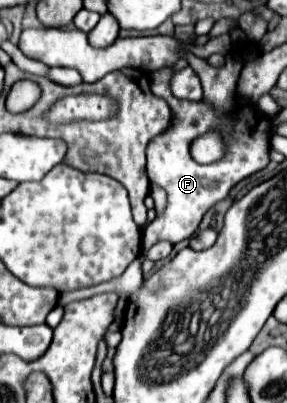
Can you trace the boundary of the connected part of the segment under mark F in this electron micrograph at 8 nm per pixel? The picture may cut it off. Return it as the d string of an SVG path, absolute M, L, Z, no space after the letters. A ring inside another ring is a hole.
M166 67L160 71L152 73L152 93L160 99L164 99L172 113L176 115L174 125L162 133L160 137L152 139L148 145L148 179L152 185L158 185L166 191L168 195L168 203L166 209L144 227L144 237L142 237L142 247L150 249L154 243L166 239L170 243L178 243L184 239L190 239L194 235L194 231L198 229L204 213L216 205L218 201L222 201L228 191L242 181L244 177L264 169L268 165L268 141L270 141L270 117L262 115L258 109L254 107L238 107L230 119L228 125L224 125L224 119L204 101L184 101L184 99L176 99L170 89L168 89L168 81L172 75L173 69ZM212 127L224 127L226 131L230 131L230 141L228 141L228 151L224 155L224 159L210 163L210 165L200 165L190 161L190 143L206 133Z

